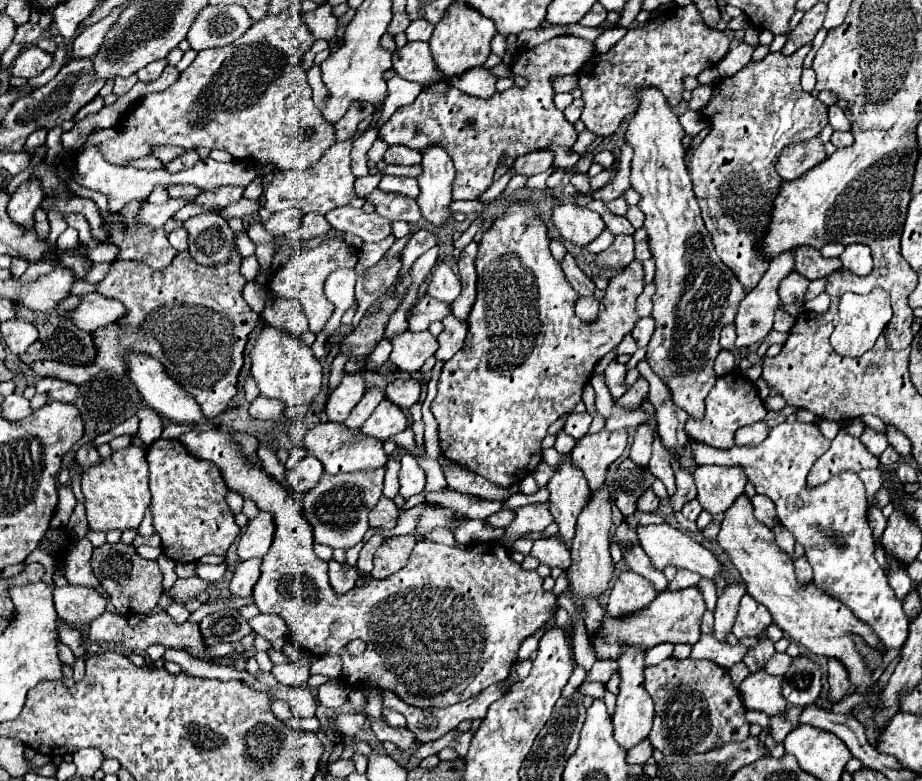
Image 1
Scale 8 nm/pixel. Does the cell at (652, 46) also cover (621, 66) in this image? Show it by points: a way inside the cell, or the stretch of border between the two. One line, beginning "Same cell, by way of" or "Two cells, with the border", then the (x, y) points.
Same cell, by way of (656, 46), (631, 69)

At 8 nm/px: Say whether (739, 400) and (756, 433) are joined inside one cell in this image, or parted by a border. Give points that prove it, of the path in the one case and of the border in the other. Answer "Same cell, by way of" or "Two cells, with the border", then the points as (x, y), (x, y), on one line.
Two cells, with the border (736, 444), (734, 436), (735, 433), (741, 427), (746, 427), (747, 425), (752, 425), (758, 423), (759, 421), (765, 420)

